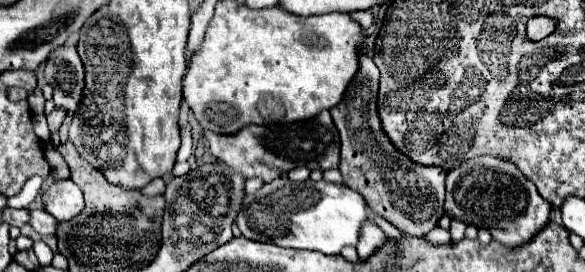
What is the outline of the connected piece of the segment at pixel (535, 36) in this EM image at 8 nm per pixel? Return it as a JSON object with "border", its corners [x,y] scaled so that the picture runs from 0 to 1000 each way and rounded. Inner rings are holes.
{"border":[[[915,59],[901,81],[901,140],[904,147],[925,147],[932,132],[938,132],[949,103],[949,81],[935,59]]]}

